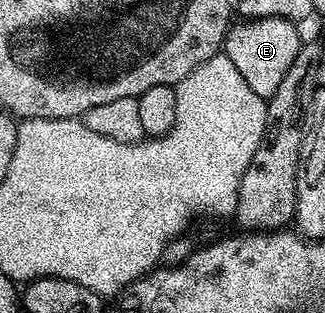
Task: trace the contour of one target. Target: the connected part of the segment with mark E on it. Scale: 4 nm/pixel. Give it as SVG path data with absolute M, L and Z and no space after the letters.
M251 18L238 20L226 31L224 53L232 64L236 64L236 72L244 76L248 88L256 92L256 96L269 100L280 88L288 68L292 68L292 60L300 52L304 38L298 35L299 27L286 18Z

